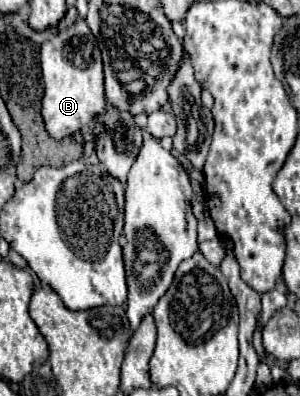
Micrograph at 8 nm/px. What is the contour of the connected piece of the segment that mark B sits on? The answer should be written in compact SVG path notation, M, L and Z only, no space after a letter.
M77 20L71 28L59 32L53 40L41 46L41 72L45 82L43 96L43 120L47 132L61 140L75 134L81 126L93 122L105 110L103 92L103 64L95 36L91 34L85 20Z

